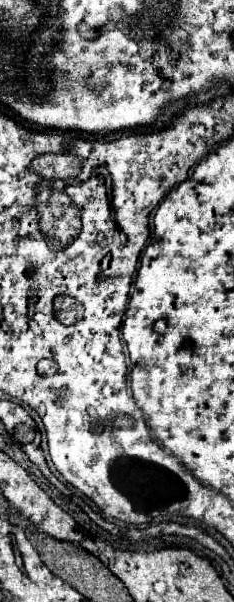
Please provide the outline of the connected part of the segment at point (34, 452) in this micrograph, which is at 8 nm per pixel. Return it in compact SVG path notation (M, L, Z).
M39 442L25 444L25 446L21 446L21 450L23 450L23 452L27 454L27 458L43 472L43 476L49 476L49 474L51 474L49 466L47 466L47 462L45 462L45 456L43 456L43 452L41 452L41 448L39 448Z

